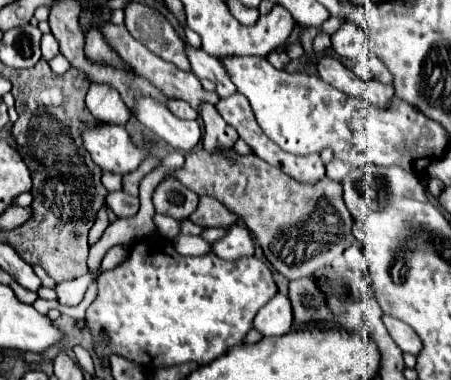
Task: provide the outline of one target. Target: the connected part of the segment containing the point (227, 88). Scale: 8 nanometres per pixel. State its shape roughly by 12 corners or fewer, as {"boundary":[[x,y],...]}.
{"boundary":[[187,46],[193,74],[215,82],[219,98],[237,92],[219,58]]}

